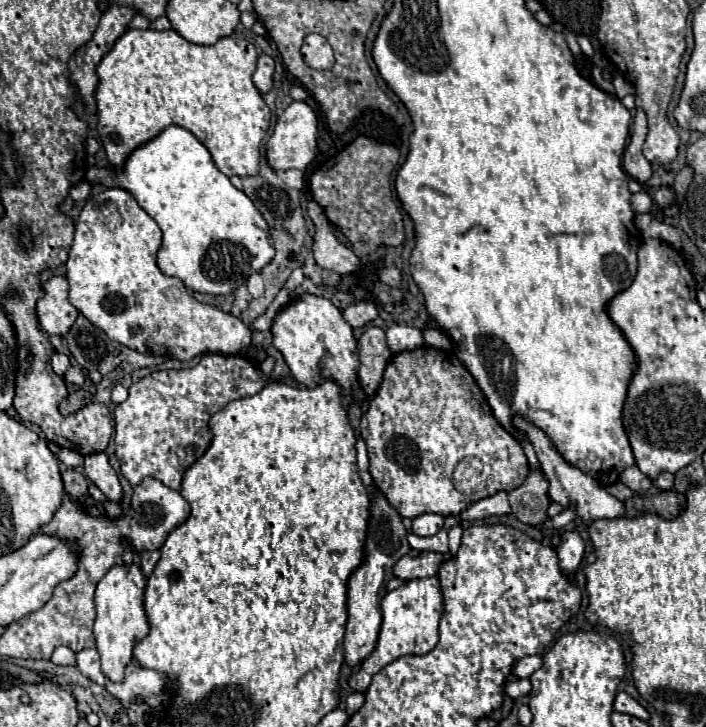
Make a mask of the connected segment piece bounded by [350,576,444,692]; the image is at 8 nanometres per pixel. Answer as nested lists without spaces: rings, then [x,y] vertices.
[[[432,576],[432,578],[420,578],[420,580],[406,582],[404,586],[388,592],[382,598],[380,610],[382,610],[382,628],[380,628],[378,644],[374,652],[350,676],[350,686],[356,692],[366,692],[372,682],[372,676],[378,674],[390,662],[402,656],[408,656],[408,654],[416,654],[416,656],[428,654],[438,644],[438,622],[444,610],[438,578]]]

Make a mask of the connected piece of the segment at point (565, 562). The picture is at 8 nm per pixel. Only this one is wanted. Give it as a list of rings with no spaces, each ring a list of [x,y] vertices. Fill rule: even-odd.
[[[576,530],[566,532],[556,554],[560,560],[560,572],[564,572],[564,576],[572,576],[572,580],[574,580],[580,560],[584,556],[584,542],[582,542],[580,534]]]

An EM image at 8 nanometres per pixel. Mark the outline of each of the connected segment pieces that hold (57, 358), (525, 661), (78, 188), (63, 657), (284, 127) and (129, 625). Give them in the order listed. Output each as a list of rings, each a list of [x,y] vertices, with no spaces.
[[[52,352],[50,364],[52,364],[52,368],[54,368],[54,372],[56,372],[58,376],[64,376],[64,374],[66,374],[66,370],[68,370],[68,366],[70,366],[70,360],[68,360],[68,356],[66,356],[66,354]]]
[[[534,654],[534,656],[524,656],[520,658],[516,664],[514,664],[514,674],[518,678],[528,678],[532,672],[536,672],[536,668],[540,668],[542,664],[542,656],[540,654]]]
[[[81,182],[70,189],[69,196],[74,201],[87,200],[90,197],[91,188],[92,187],[88,182]]]
[[[66,646],[56,648],[50,660],[52,660],[54,664],[62,664],[62,666],[66,666],[66,664],[68,664],[68,666],[74,666],[74,664],[76,664],[76,660],[74,660],[74,652],[72,652],[70,648],[66,648]]]
[[[292,102],[284,110],[284,114],[278,118],[274,132],[266,144],[268,164],[274,170],[288,170],[288,168],[306,170],[306,166],[316,156],[316,134],[318,134],[318,118],[316,118],[314,110],[306,102]]]
[[[120,564],[114,566],[96,586],[96,622],[94,622],[94,636],[96,636],[96,650],[102,658],[102,672],[118,682],[124,676],[126,664],[132,660],[132,650],[138,640],[146,638],[150,626],[144,612],[144,574],[138,564]]]

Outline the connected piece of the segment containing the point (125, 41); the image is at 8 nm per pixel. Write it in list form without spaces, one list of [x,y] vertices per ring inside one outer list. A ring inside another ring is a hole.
[[[128,30],[98,64],[100,84],[96,88],[98,134],[108,162],[120,170],[128,156],[156,138],[164,128],[176,124],[190,130],[210,150],[216,166],[226,176],[254,176],[260,170],[260,142],[270,126],[270,108],[252,84],[258,52],[244,38],[220,38],[214,46],[190,44],[174,30]]]

